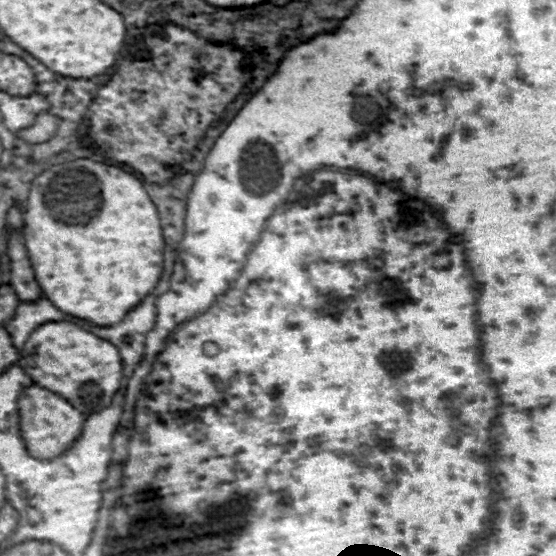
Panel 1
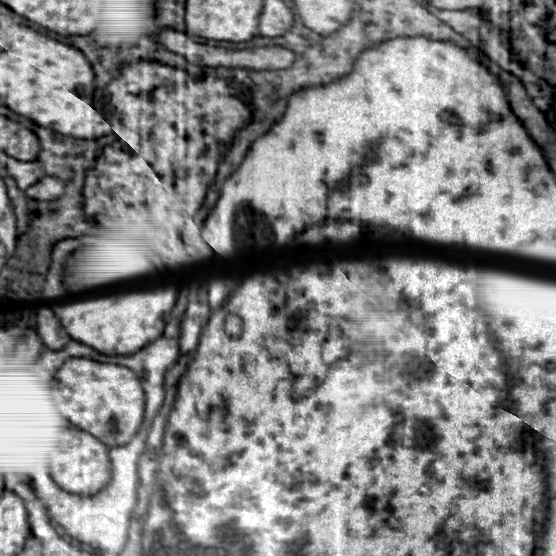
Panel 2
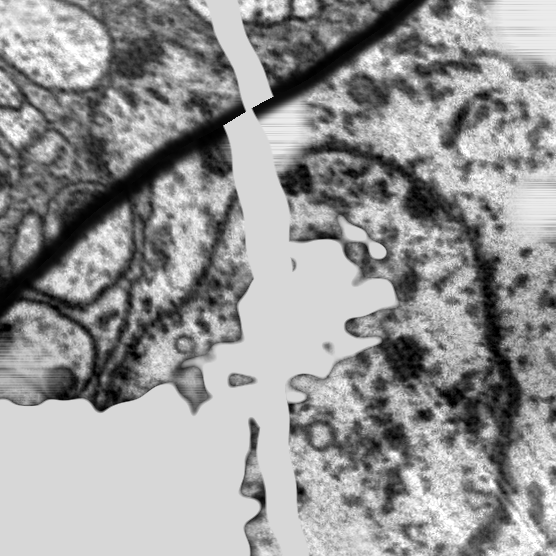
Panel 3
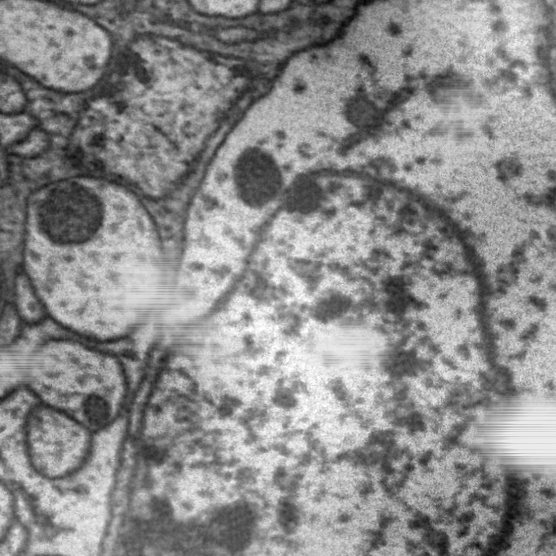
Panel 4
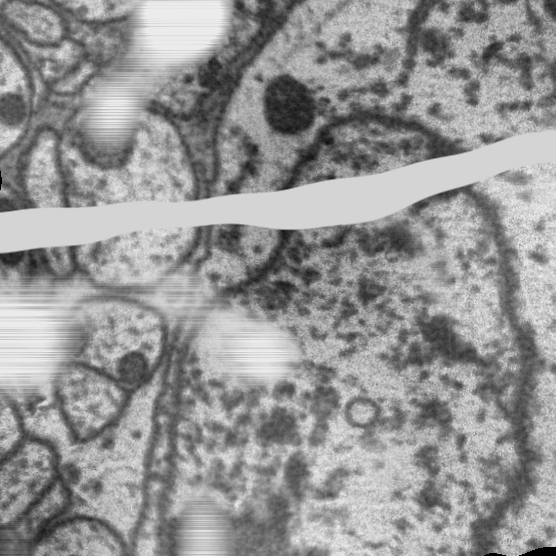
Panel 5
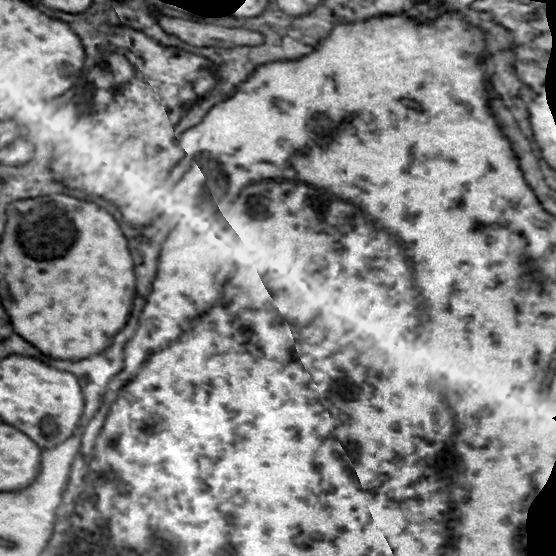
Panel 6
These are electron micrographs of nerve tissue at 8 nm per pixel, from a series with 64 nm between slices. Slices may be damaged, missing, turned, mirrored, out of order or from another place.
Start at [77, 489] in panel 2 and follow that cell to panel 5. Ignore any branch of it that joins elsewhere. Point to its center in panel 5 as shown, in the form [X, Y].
[91, 403]

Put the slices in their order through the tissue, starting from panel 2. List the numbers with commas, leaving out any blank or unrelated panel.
2, 6, 4, 1, 3, 5

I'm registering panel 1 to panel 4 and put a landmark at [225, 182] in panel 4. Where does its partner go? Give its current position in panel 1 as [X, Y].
[229, 174]

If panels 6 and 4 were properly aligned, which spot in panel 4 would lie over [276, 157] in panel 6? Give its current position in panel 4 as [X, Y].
[324, 150]

